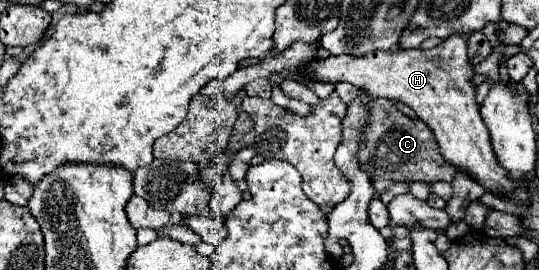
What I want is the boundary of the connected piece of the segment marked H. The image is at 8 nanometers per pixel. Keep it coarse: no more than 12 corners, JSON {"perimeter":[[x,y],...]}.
{"perimeter":[[468,37],[330,55],[318,81],[398,99],[446,161],[512,191],[478,113]]}

